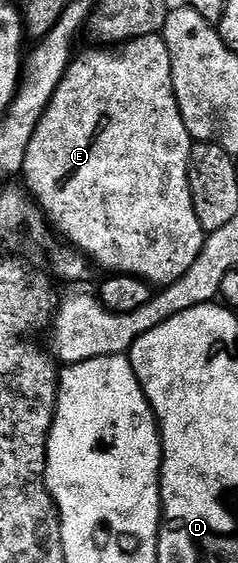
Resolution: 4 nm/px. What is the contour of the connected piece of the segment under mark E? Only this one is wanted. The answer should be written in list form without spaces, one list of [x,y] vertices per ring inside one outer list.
[[[150,34],[132,42],[122,43],[114,48],[91,49],[95,50],[87,50],[83,55],[80,53],[72,61],[71,67],[65,72],[65,76],[53,96],[53,100],[49,100],[49,108],[45,112],[45,116],[41,116],[41,120],[33,132],[33,140],[29,140],[21,178],[27,181],[25,183],[26,189],[45,215],[46,221],[54,229],[56,226],[67,237],[64,239],[76,250],[83,251],[100,271],[113,274],[132,274],[150,282],[155,288],[172,286],[174,282],[181,280],[181,276],[185,276],[185,272],[189,272],[189,268],[193,268],[193,260],[197,260],[203,247],[205,231],[201,228],[201,220],[197,220],[197,212],[193,208],[193,196],[189,188],[187,165],[193,139],[185,128],[185,120],[181,116],[177,104],[169,48],[159,34]]]

